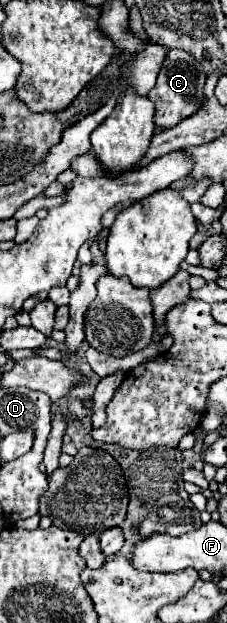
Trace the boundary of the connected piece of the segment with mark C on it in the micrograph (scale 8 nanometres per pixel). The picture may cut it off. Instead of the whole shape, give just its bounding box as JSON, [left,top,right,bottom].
[148,48,206,128]

